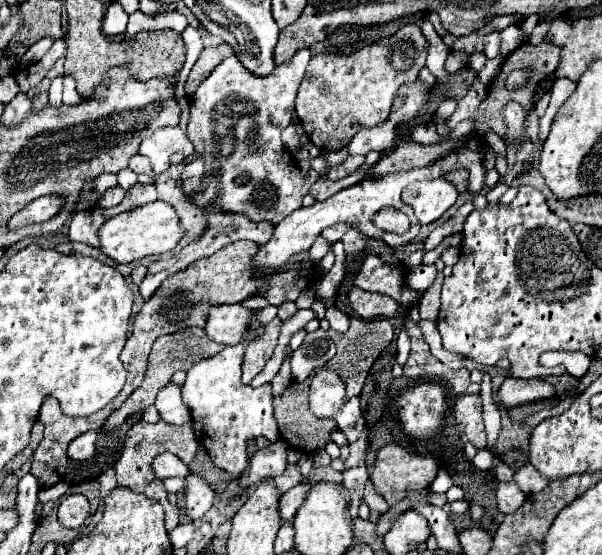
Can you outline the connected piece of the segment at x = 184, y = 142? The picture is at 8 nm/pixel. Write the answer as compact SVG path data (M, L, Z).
M176 125L158 129L152 137L142 141L138 153L146 155L152 161L152 169L156 169L156 175L160 175L170 167L170 157L174 153L182 153L184 157L188 157L190 153L194 153L194 145L190 145L186 131Z

